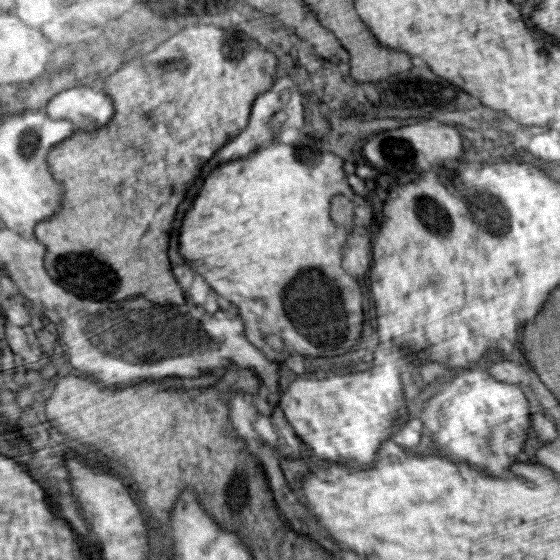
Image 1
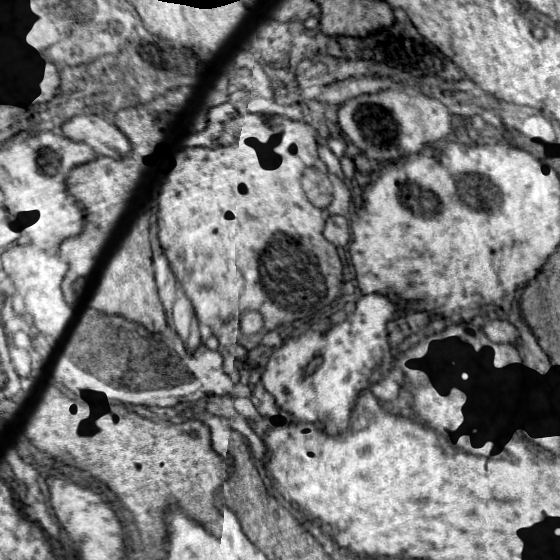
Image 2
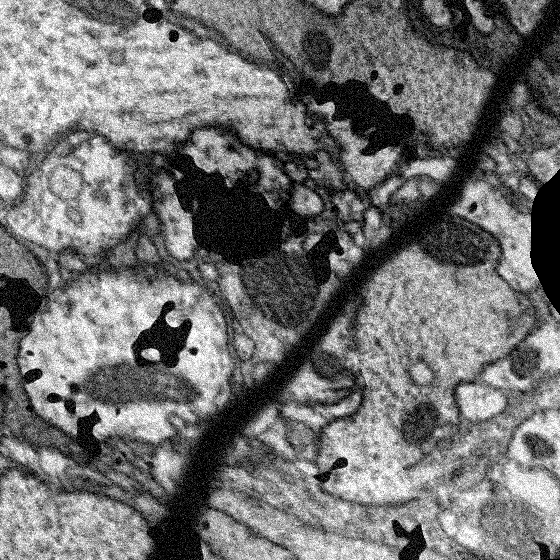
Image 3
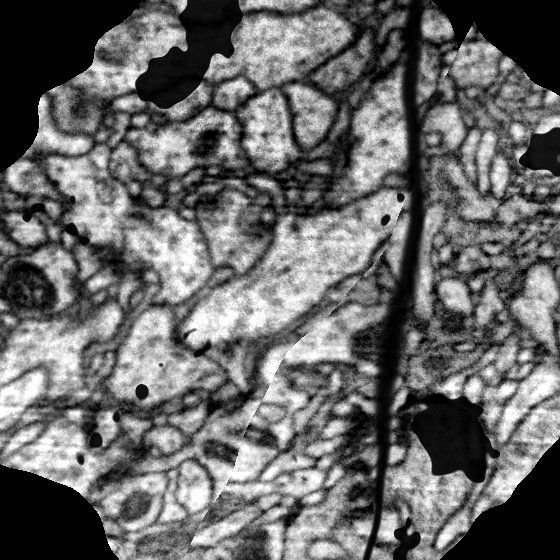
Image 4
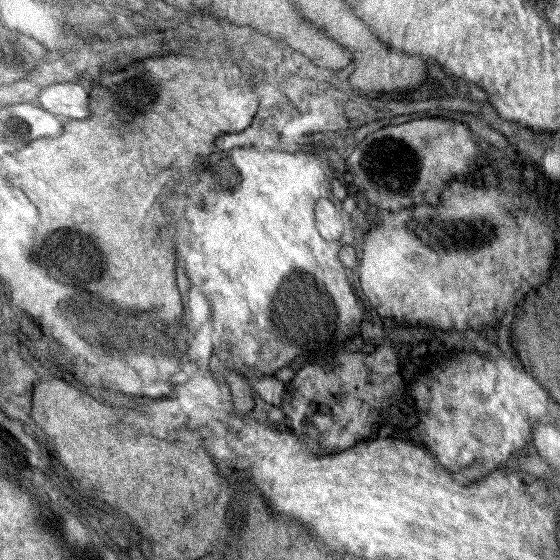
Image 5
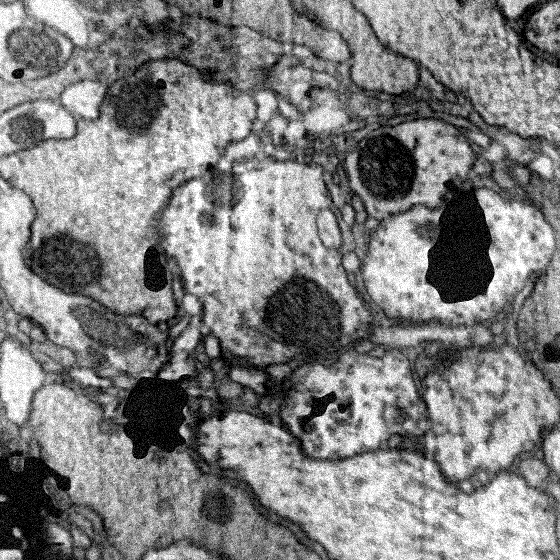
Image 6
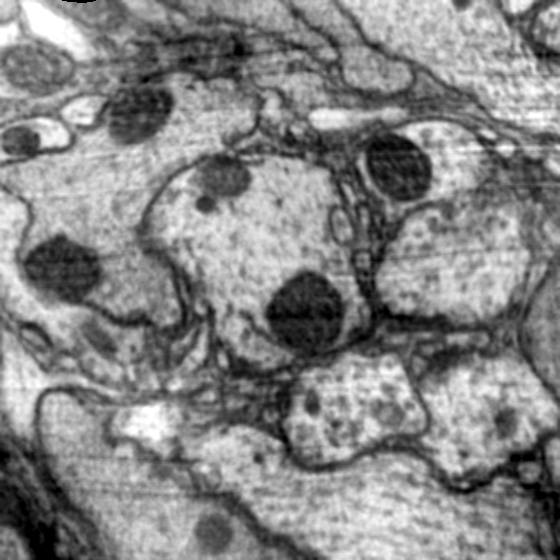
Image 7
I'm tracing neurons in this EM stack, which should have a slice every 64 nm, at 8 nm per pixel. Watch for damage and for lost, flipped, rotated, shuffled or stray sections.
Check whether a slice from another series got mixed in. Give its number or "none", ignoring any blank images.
4

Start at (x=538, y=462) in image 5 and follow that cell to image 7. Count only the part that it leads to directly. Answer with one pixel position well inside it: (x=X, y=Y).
(x=528, y=471)

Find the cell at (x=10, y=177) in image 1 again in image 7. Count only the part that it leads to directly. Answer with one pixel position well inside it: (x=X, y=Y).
(x=19, y=140)

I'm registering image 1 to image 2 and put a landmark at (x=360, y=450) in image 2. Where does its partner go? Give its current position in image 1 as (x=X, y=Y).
(x=386, y=483)

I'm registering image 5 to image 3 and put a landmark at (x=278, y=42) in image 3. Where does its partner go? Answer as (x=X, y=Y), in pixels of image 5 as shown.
(x=265, y=509)

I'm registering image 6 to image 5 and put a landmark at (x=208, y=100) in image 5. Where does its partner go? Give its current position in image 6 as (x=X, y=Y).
(x=208, y=105)

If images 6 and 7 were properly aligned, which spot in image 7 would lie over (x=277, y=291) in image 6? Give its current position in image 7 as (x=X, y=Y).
(x=284, y=287)

